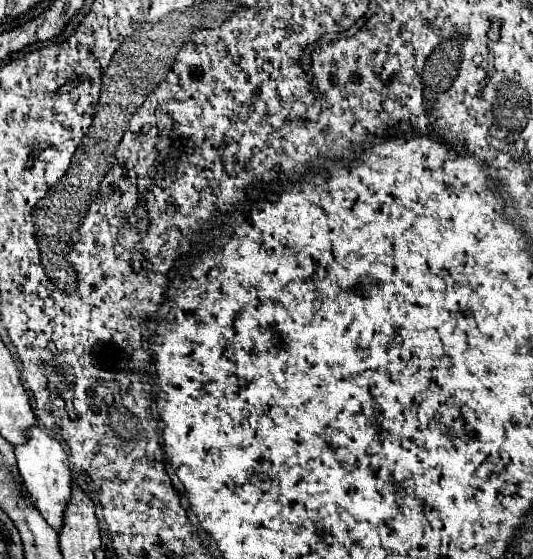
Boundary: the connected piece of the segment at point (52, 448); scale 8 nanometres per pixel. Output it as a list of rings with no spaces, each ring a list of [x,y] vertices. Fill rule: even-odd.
[[[30,427],[24,433],[26,433],[28,441],[24,445],[14,447],[14,453],[16,453],[16,459],[18,459],[18,471],[22,475],[22,481],[28,489],[28,493],[34,497],[36,509],[40,511],[40,515],[56,531],[60,531],[62,513],[64,513],[68,497],[70,497],[70,479],[72,479],[70,469],[68,469],[68,457],[64,453],[62,445],[56,439],[42,433],[38,427]]]

